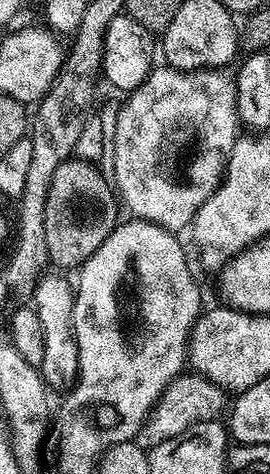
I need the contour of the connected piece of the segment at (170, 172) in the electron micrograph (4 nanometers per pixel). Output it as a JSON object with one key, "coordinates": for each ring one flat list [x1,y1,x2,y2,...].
{"coordinates":[[170,67,152,68,150,75,130,94,131,97,123,105,123,110,115,117,115,137,113,133,113,145,115,141,115,177,113,185,121,198,122,204,132,209,134,216,141,221,152,221,154,225,160,225,172,231,186,230,195,218,201,203,209,199,215,188,219,186,227,164,227,156,241,133,241,122,239,112,235,110,235,83,230,76,226,77,223,71,196,71,194,73,183,73,179,69]]}

